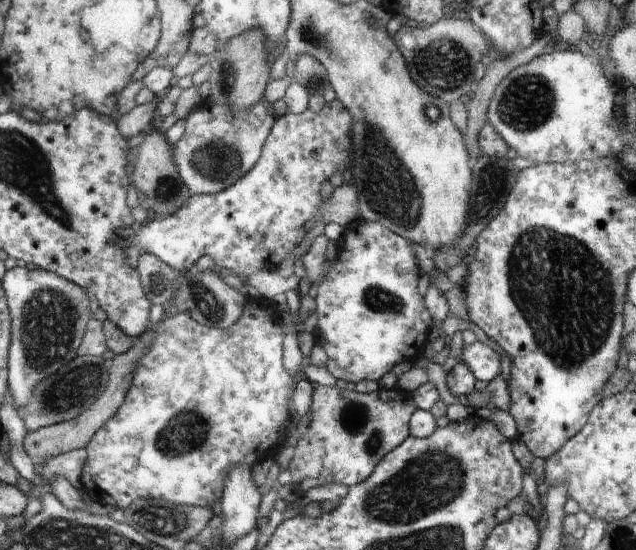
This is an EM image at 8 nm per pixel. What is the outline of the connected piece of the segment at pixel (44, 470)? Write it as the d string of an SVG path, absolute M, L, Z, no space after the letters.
M80 447L80 449L57 455L47 462L40 462L37 481L50 482L54 476L63 475L74 488L78 489L82 487L80 477L87 456L86 447Z

